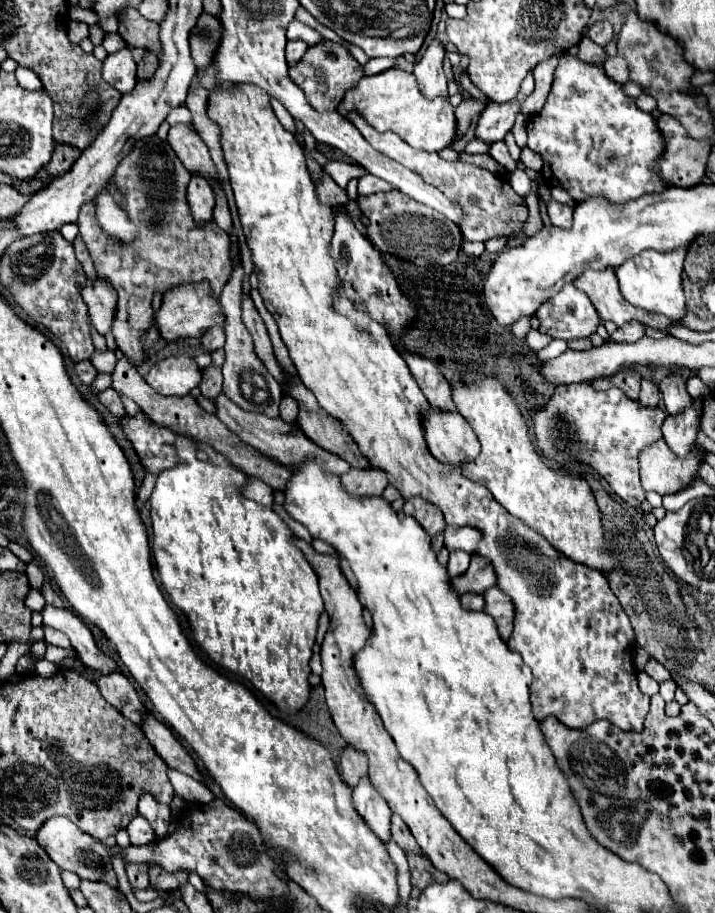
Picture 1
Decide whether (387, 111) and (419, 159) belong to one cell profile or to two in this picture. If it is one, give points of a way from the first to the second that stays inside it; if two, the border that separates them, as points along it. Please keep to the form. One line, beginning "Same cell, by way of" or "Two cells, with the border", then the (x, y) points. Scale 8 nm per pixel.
Two cells, with the border (345, 117), (350, 110), (357, 110), (370, 123), (370, 126), (373, 126), (378, 132), (395, 132), (402, 140), (408, 142), (415, 149), (438, 153)

